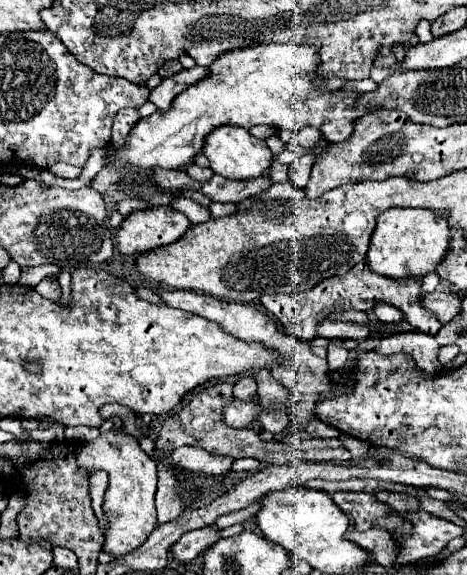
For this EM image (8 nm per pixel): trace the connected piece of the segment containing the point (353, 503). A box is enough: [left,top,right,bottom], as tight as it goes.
[332,491,412,535]

